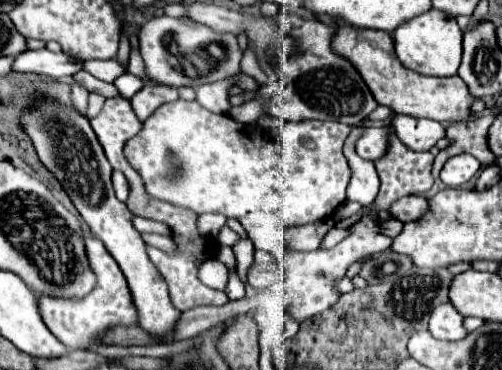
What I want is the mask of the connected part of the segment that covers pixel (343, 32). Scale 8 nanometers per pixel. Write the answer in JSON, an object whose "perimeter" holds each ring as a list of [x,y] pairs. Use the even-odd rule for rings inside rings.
{"perimeter":[[[337,20],[337,32],[331,40],[333,52],[337,56],[345,56],[347,62],[355,64],[355,70],[363,76],[367,88],[375,96],[377,104],[391,108],[393,114],[409,114],[415,118],[431,118],[437,122],[461,122],[469,120],[469,106],[473,98],[465,82],[459,76],[451,78],[433,78],[407,70],[395,56],[393,38],[387,32],[359,30],[347,24],[345,20]]]}

